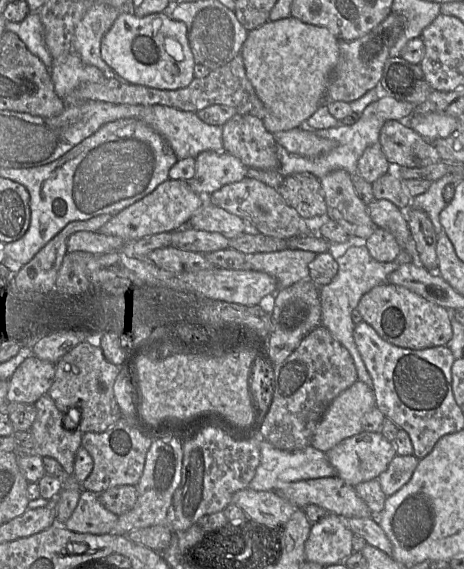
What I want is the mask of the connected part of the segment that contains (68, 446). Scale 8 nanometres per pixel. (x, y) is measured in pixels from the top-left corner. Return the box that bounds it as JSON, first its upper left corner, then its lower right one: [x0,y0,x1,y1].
[30,393,83,475]

